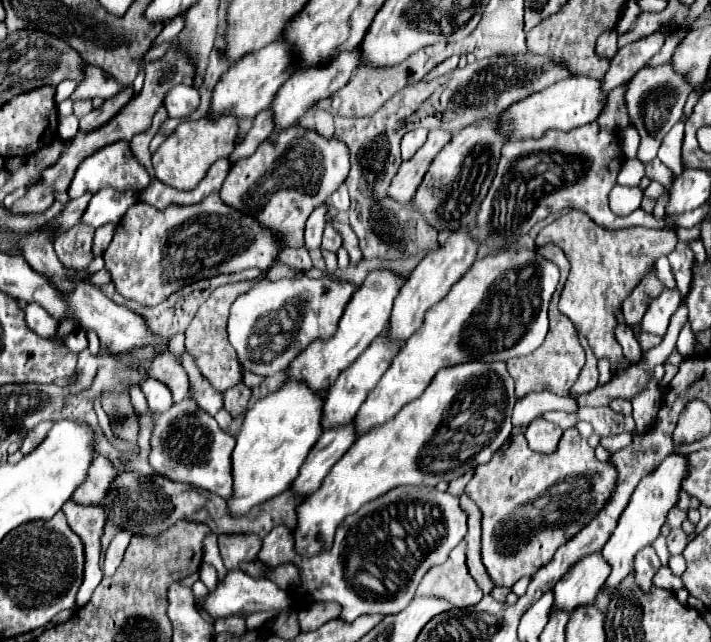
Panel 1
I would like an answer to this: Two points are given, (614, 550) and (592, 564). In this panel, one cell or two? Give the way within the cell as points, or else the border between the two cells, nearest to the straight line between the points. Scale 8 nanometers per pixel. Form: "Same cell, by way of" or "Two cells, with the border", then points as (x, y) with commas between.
Two cells, with the border (594, 604), (599, 591), (607, 580), (608, 574), (611, 574), (611, 568), (608, 566), (607, 561), (604, 560), (604, 557), (600, 556), (600, 553)

